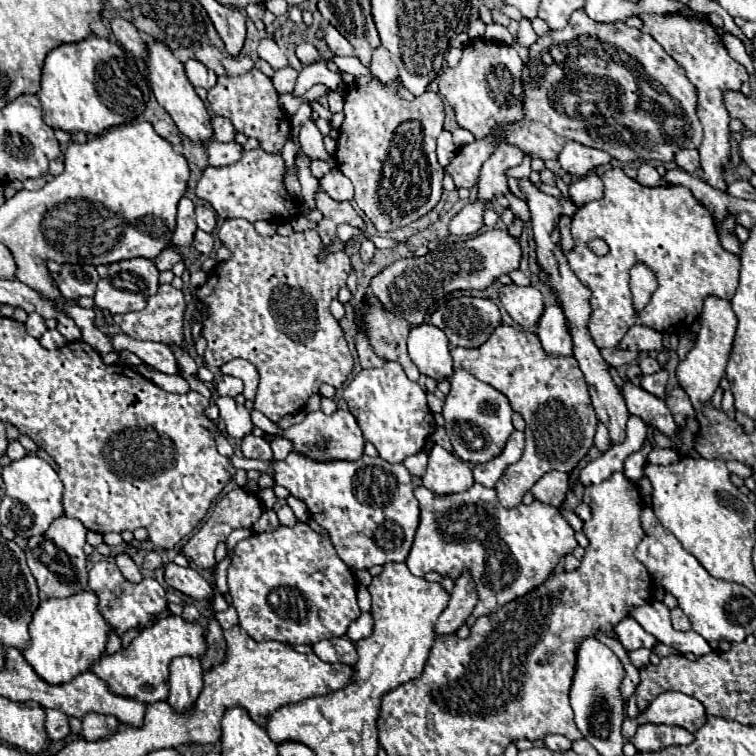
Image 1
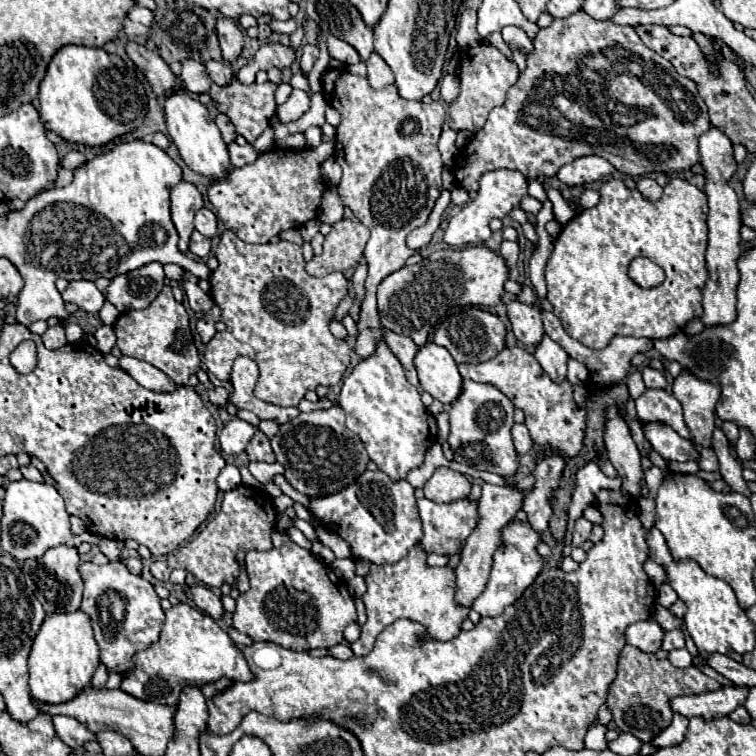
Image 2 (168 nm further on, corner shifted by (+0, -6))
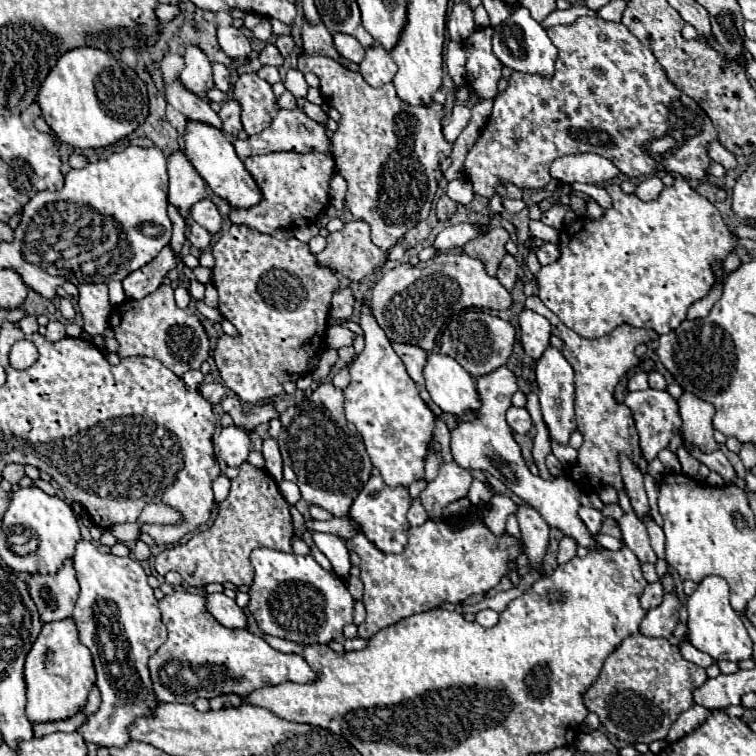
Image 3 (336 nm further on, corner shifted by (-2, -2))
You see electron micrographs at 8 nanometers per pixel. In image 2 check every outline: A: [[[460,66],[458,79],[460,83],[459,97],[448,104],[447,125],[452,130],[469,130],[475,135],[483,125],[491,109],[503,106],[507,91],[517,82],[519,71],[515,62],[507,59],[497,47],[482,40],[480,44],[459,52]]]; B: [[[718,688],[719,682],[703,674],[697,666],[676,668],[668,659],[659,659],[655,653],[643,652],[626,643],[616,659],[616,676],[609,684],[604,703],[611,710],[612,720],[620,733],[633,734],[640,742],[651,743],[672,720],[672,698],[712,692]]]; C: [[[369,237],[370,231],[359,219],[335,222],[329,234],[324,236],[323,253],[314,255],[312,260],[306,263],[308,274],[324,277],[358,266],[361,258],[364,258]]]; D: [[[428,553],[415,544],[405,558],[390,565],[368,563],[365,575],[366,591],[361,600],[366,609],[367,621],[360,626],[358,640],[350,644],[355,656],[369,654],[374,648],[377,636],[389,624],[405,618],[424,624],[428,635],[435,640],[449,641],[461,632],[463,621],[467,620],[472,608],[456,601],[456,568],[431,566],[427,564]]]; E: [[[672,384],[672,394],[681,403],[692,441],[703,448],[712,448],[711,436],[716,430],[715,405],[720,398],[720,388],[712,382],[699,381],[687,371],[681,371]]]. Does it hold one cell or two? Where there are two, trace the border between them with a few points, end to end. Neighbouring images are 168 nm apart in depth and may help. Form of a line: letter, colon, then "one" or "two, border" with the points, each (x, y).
A: one
B: one
C: one
D: one
E: one

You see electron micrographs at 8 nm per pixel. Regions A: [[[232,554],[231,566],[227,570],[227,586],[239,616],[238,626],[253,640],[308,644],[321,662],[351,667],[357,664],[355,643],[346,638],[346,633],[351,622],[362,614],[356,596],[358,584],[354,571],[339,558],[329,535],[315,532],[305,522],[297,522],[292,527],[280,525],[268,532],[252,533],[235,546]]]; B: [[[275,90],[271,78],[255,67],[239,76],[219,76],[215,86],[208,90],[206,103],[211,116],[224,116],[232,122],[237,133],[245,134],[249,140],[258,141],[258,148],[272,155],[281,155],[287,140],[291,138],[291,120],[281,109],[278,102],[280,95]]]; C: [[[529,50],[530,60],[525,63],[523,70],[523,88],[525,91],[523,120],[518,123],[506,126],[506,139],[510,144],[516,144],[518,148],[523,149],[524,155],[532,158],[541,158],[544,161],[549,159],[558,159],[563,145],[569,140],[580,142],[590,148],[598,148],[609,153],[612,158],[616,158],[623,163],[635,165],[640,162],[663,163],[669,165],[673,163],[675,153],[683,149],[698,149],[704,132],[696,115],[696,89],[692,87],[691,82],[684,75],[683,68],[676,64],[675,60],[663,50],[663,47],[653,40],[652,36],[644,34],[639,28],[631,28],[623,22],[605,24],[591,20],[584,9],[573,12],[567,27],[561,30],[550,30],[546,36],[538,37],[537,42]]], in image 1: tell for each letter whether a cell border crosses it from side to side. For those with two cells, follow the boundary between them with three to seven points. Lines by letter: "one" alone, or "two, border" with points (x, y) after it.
A: two, border (345, 635), (321, 639), (311, 645)
B: one
C: one

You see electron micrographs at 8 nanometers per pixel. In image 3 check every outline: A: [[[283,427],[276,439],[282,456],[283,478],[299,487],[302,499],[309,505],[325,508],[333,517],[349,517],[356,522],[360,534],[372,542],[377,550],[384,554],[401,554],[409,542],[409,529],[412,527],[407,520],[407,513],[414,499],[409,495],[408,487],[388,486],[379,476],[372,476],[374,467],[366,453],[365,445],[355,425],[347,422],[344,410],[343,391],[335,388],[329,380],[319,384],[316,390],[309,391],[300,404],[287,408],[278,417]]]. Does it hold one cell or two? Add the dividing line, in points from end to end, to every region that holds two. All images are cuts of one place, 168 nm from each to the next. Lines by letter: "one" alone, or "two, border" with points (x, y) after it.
A: two, border (371, 475), (348, 507), (348, 516)

